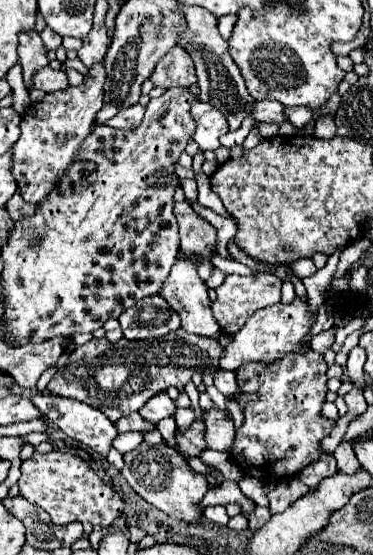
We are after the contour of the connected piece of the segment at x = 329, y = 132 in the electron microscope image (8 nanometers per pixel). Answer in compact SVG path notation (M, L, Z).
M319 118L315 122L315 138L323 138L323 140L329 140L335 136L335 122L333 118Z

